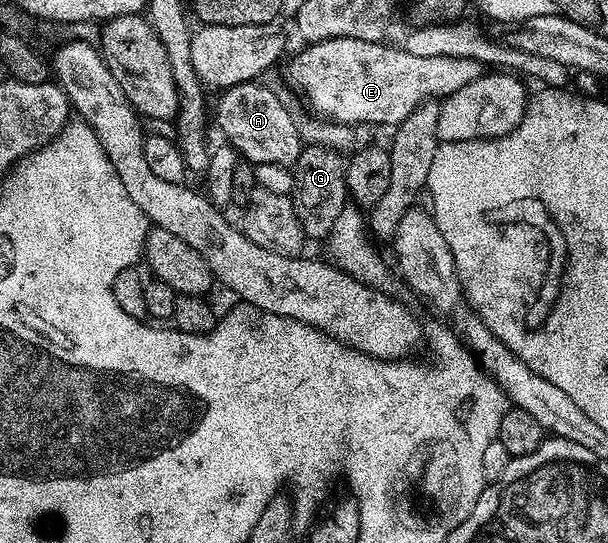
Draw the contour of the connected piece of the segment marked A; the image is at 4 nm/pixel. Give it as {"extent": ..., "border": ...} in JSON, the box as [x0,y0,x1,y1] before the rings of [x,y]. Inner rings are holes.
{"extent":[213,80,305,167],"border":[[[256,80],[230,86],[218,95],[219,107],[214,107],[213,118],[223,130],[231,130],[229,145],[252,164],[281,164],[294,167],[305,149],[301,126],[295,123],[287,106],[262,81]]]}

